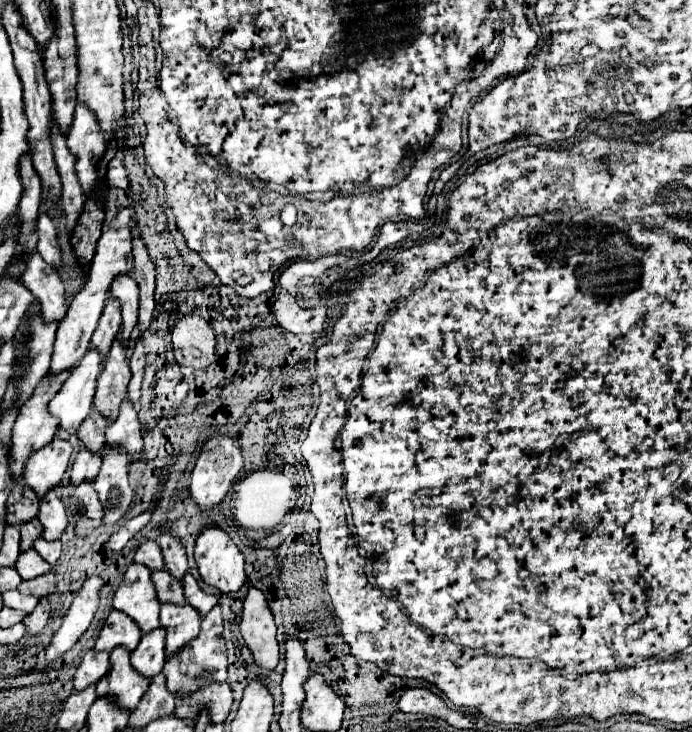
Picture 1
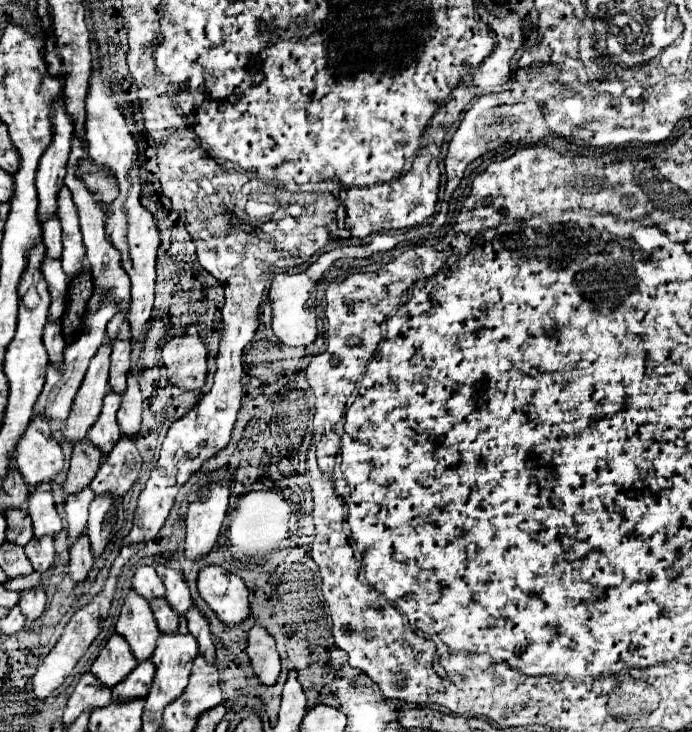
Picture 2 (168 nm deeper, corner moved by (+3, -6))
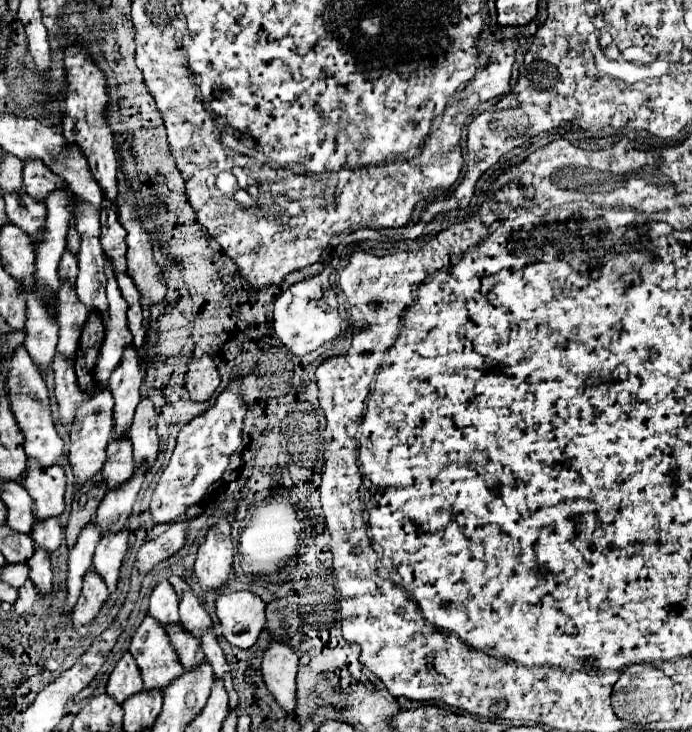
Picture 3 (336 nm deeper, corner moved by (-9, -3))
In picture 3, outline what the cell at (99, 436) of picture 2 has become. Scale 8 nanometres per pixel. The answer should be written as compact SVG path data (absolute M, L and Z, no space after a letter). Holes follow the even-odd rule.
M120 439L108 445L108 461L102 469L102 477L104 483L108 485L108 489L116 487L116 485L124 485L124 481L128 481L128 477L132 477L134 473L134 459L132 459L132 445L128 439Z

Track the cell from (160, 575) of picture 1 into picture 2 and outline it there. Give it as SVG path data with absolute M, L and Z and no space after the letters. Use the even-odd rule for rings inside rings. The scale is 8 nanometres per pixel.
M152 600L150 608L154 612L154 618L156 618L160 632L188 632L186 630L186 618L180 616L178 612L172 612L168 608L166 600Z

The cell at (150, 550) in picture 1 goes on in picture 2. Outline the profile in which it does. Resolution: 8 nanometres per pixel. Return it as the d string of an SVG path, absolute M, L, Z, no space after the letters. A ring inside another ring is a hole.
M140 566L136 572L134 572L134 578L132 578L132 588L136 588L136 592L140 596L144 596L146 600L152 600L152 598L164 598L164 584L160 580L160 576L156 574L154 566Z

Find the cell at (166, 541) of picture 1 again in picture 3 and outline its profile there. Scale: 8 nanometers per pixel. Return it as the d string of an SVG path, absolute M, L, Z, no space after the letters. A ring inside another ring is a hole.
M172 575L168 581L170 581L170 585L174 587L174 591L178 595L180 625L182 625L182 629L192 633L196 639L200 639L202 633L212 627L210 615L206 613L200 597L194 595L192 587L188 583L184 583L184 579L180 579L178 575Z

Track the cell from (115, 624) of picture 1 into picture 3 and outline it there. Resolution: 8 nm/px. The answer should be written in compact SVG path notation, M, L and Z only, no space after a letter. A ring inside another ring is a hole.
M124 653L124 657L120 659L120 663L116 665L116 669L112 671L110 679L108 679L108 687L106 693L118 703L122 705L128 697L136 695L142 691L142 677L140 677L140 669L136 667L136 661L130 653Z

